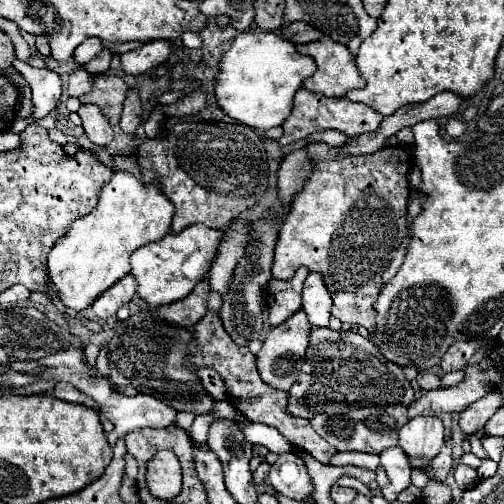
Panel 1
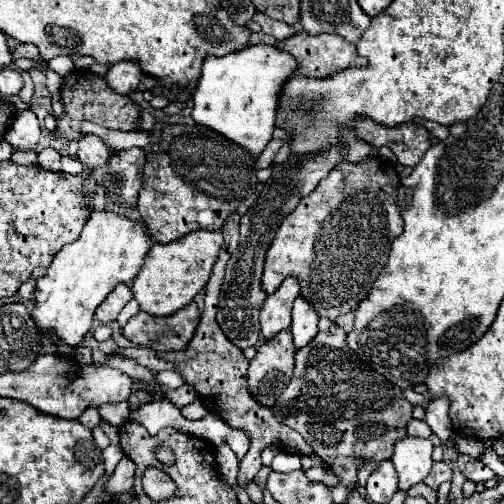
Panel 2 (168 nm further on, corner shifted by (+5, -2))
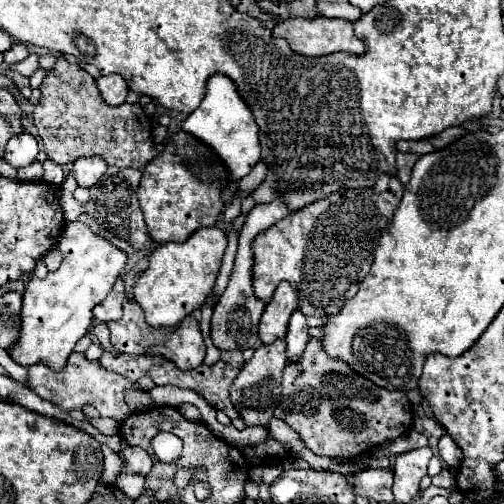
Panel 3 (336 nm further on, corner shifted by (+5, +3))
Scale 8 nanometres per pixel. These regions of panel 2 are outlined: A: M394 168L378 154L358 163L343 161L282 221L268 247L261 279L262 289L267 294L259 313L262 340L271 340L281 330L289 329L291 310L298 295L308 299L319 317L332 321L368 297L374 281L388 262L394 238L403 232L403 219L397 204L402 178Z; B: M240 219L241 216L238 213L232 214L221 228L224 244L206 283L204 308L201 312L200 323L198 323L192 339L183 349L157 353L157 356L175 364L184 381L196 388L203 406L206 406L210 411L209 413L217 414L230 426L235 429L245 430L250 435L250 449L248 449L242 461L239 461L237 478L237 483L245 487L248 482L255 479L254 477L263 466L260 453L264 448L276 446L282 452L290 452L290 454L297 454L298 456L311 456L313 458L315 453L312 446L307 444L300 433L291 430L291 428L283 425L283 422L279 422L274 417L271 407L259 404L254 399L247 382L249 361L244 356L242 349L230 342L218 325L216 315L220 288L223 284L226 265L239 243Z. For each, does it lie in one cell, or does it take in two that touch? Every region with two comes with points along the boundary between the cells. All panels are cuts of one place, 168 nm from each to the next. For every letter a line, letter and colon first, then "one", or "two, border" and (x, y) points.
A: two, border (267, 294), (276, 289), (288, 275), (292, 275), (297, 280), (300, 294)
B: one

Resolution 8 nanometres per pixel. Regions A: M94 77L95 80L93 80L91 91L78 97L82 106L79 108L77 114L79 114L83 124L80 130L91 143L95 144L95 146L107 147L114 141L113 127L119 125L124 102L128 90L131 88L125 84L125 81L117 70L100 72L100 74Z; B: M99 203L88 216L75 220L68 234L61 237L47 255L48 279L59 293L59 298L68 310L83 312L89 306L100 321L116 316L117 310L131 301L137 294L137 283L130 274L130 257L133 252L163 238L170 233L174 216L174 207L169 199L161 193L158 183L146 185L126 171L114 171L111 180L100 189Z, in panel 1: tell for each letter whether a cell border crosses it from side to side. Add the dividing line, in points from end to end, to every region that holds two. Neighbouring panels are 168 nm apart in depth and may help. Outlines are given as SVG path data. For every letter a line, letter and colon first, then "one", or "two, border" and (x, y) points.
A: two, border (82, 105), (93, 103), (112, 127)
B: two, border (129, 273), (123, 275), (103, 291), (91, 306)

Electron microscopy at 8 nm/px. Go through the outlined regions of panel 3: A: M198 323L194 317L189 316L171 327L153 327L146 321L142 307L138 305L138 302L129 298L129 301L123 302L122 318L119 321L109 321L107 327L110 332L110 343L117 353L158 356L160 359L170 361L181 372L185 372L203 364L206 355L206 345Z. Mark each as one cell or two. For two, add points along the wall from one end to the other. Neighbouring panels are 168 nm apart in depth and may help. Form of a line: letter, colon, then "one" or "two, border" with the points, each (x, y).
A: one

